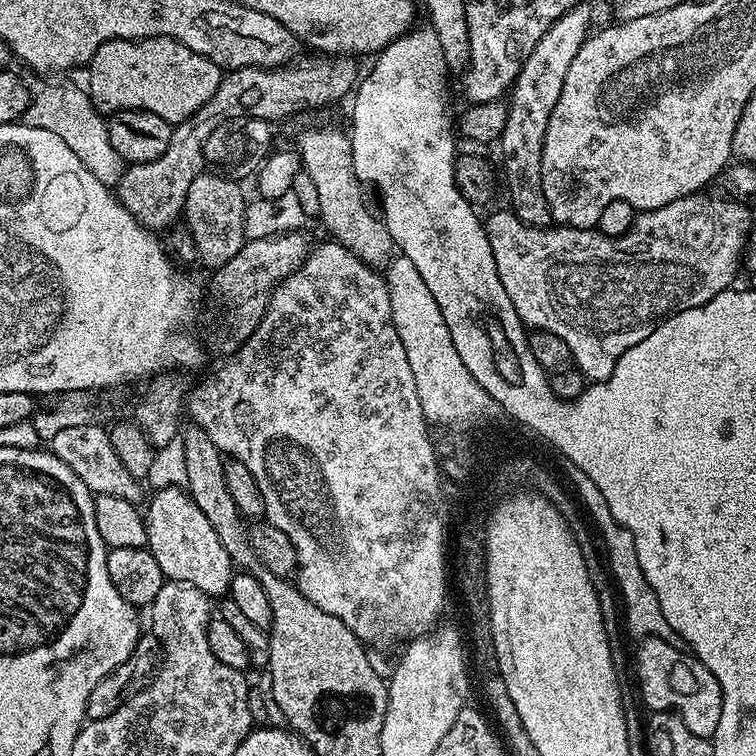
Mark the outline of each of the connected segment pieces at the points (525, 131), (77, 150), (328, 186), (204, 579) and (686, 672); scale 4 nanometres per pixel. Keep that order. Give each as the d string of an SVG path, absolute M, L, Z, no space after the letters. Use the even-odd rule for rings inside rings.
M584 2L575 7L552 24L534 46L530 58L522 66L516 83L510 89L510 101L507 103L508 117L502 130L498 147L504 155L502 182L508 186L510 210L523 224L535 228L546 228L553 223L550 214L550 202L542 194L542 150L546 138L546 128L550 126L550 116L554 106L558 106L558 94L562 94L562 82L566 82L566 73L570 71L570 62L578 58L578 50L588 40L592 24L592 8Z
M48 84L39 93L33 95L28 108L22 117L23 123L34 126L38 130L50 130L50 134L58 134L74 154L98 178L98 182L115 186L124 176L126 161L120 157L118 150L110 146L110 134L105 117L92 105L92 98L83 87L76 84Z
M312 128L301 134L298 151L303 160L303 171L308 172L318 186L318 220L328 227L332 235L329 237L354 253L369 268L387 269L394 259L394 245L383 219L375 211L372 213L364 201L365 189L356 176L352 161L351 135L340 128Z
M162 488L151 494L152 501L146 507L146 547L154 554L158 566L162 566L164 577L177 584L194 586L210 598L223 597L231 589L234 565L218 540L218 534L214 534L214 526L210 526L206 514L198 510L184 488Z
M653 636L643 637L636 648L636 676L640 679L640 696L644 699L644 704L652 712L673 711L686 722L686 727L693 734L698 734L698 738L711 740L718 730L718 718L722 718L722 690L718 686L718 678L702 666L702 662L688 652L674 650L674 646L666 646L662 638Z

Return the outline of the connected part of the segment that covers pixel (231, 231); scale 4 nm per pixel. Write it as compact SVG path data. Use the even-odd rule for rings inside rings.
M205 170L186 190L186 202L182 213L183 223L188 223L188 232L196 243L196 252L209 270L221 268L238 250L242 250L246 239L244 234L244 192L235 184L235 179L225 178L215 171ZM220 175L220 176L215 176ZM228 179L228 180L223 180Z

